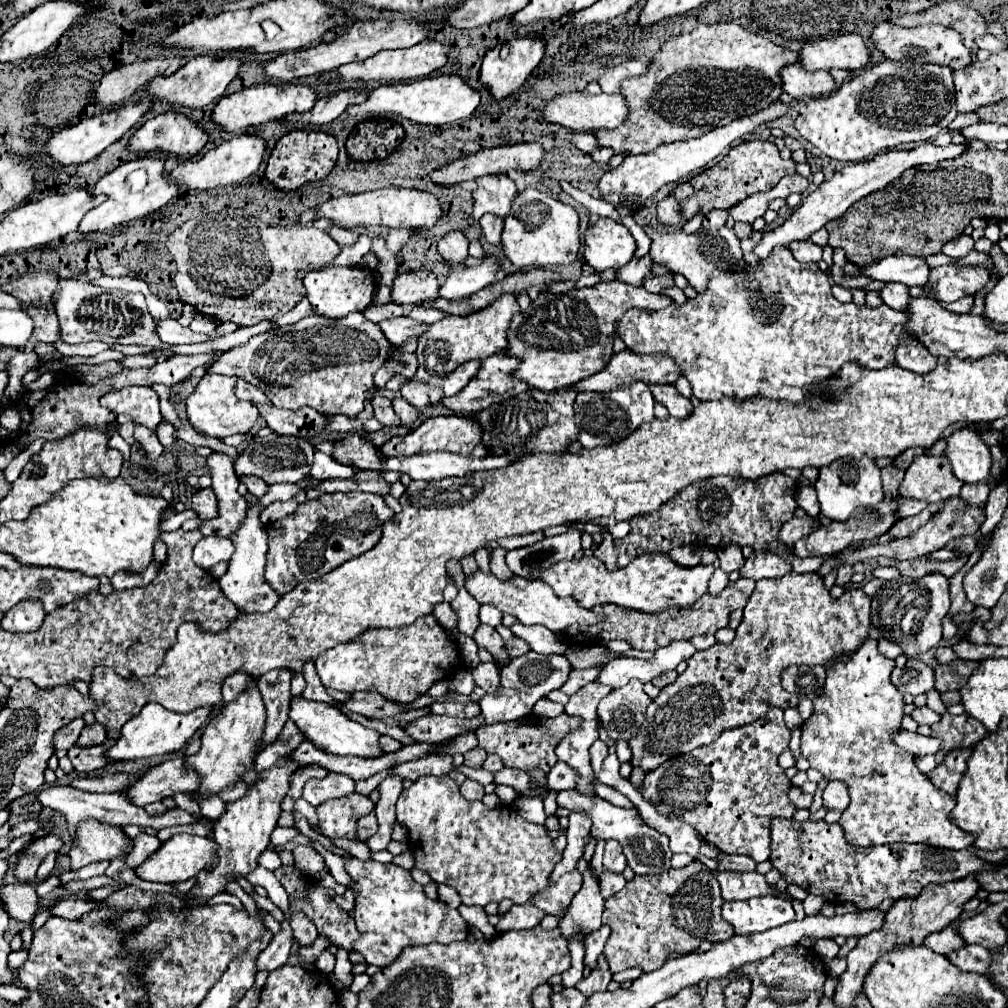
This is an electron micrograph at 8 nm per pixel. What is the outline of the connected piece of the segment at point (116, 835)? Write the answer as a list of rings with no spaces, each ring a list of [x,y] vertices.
[[[80,821],[76,827],[76,843],[72,845],[68,857],[72,869],[80,869],[92,861],[110,861],[118,855],[132,851],[132,841],[122,833],[120,827],[100,823],[100,821]]]

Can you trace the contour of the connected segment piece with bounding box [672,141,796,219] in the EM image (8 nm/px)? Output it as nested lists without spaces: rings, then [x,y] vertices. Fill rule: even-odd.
[[[744,141],[744,143],[734,145],[722,157],[722,161],[718,161],[714,167],[702,171],[700,175],[692,177],[686,183],[680,183],[672,195],[678,199],[682,215],[686,219],[690,219],[698,211],[708,213],[712,209],[730,209],[754,193],[770,191],[772,187],[778,185],[778,181],[784,175],[792,175],[792,173],[796,173],[794,161],[792,159],[784,161],[778,155],[778,147],[774,143],[770,143],[770,141]]]

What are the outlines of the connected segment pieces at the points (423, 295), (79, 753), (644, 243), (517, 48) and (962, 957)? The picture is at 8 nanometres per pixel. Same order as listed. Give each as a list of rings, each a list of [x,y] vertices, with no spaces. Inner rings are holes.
[[[428,269],[400,273],[394,279],[392,301],[398,305],[416,305],[422,301],[432,301],[438,297],[438,289],[438,279]]]
[[[106,739],[102,745],[94,745],[94,747],[76,747],[74,745],[72,749],[68,749],[68,757],[78,773],[88,773],[88,771],[106,767],[106,763],[108,763],[106,751],[112,745],[114,745],[112,739]]]
[[[632,215],[623,217],[623,225],[626,226],[636,241],[634,257],[641,258],[649,253],[651,239],[634,220]]]
[[[516,37],[508,41],[508,47],[506,59],[500,59],[500,45],[496,45],[488,49],[482,61],[480,79],[496,99],[504,99],[522,87],[544,57],[546,43],[540,37]]]
[[[964,945],[962,949],[950,951],[946,957],[962,971],[976,971],[976,973],[988,975],[990,953],[982,945]]]

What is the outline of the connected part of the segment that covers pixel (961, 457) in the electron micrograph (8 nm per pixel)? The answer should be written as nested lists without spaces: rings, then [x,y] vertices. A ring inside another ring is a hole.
[[[962,427],[946,439],[942,457],[952,467],[952,473],[964,483],[976,483],[988,479],[990,473],[990,449],[980,439],[978,431]]]

